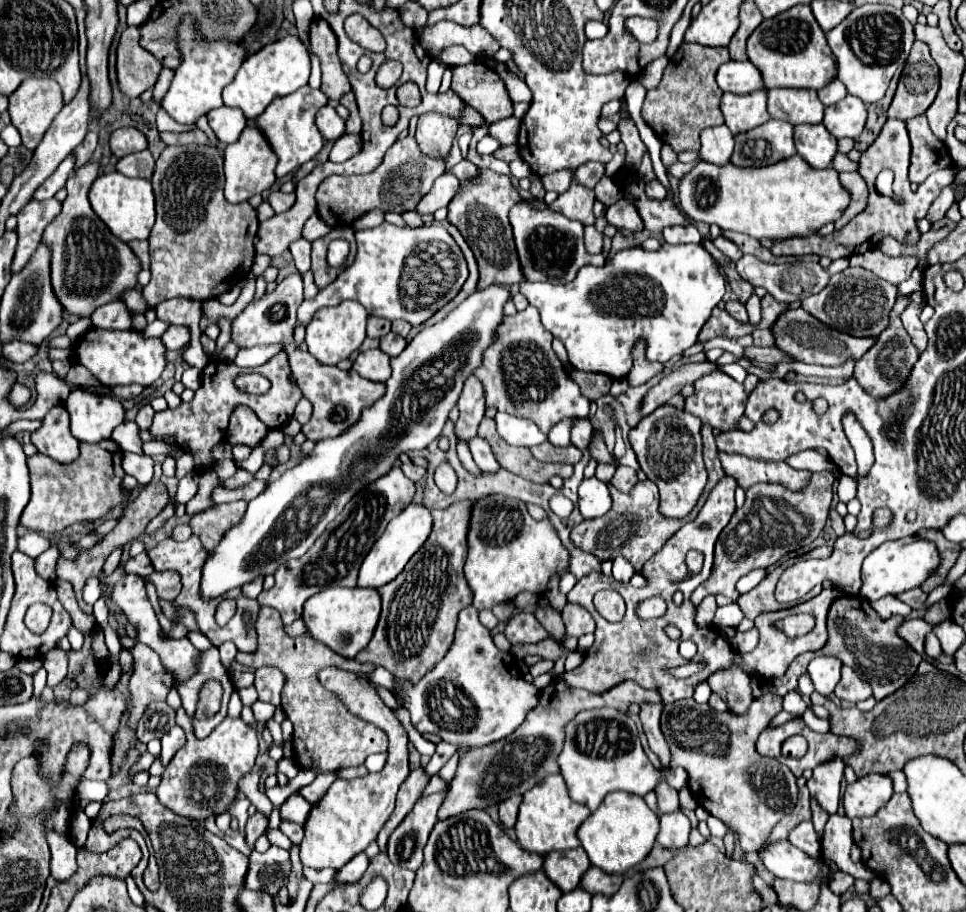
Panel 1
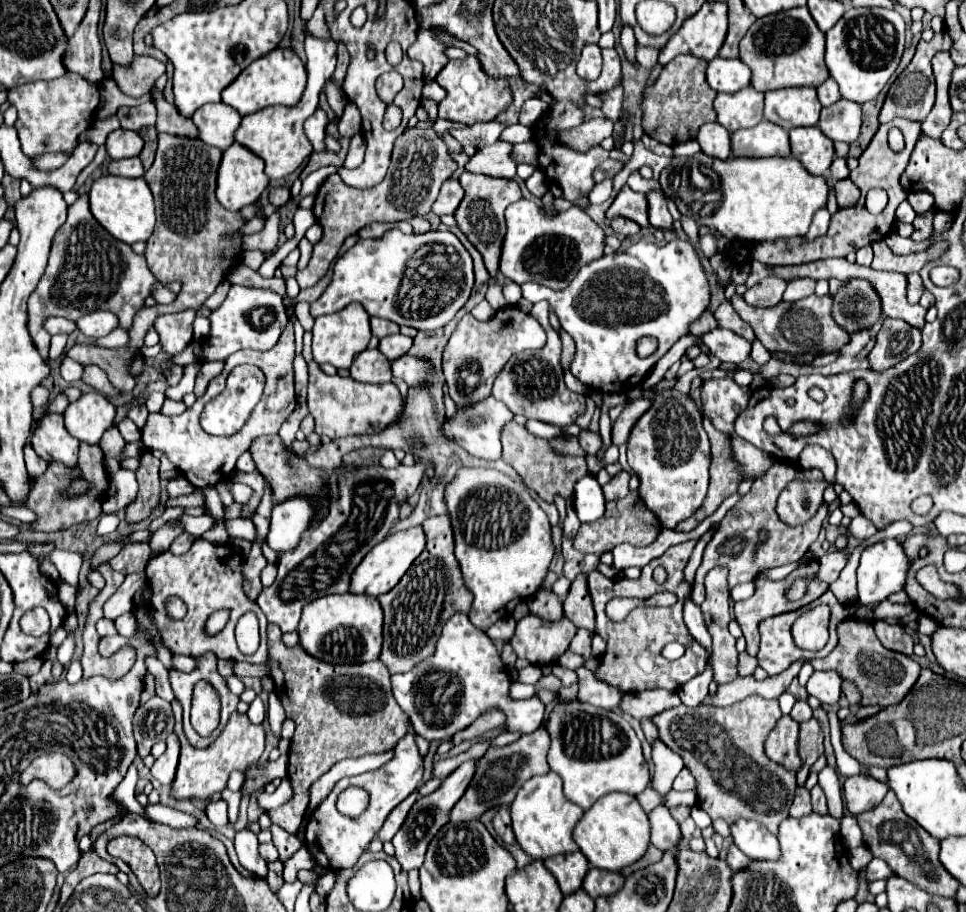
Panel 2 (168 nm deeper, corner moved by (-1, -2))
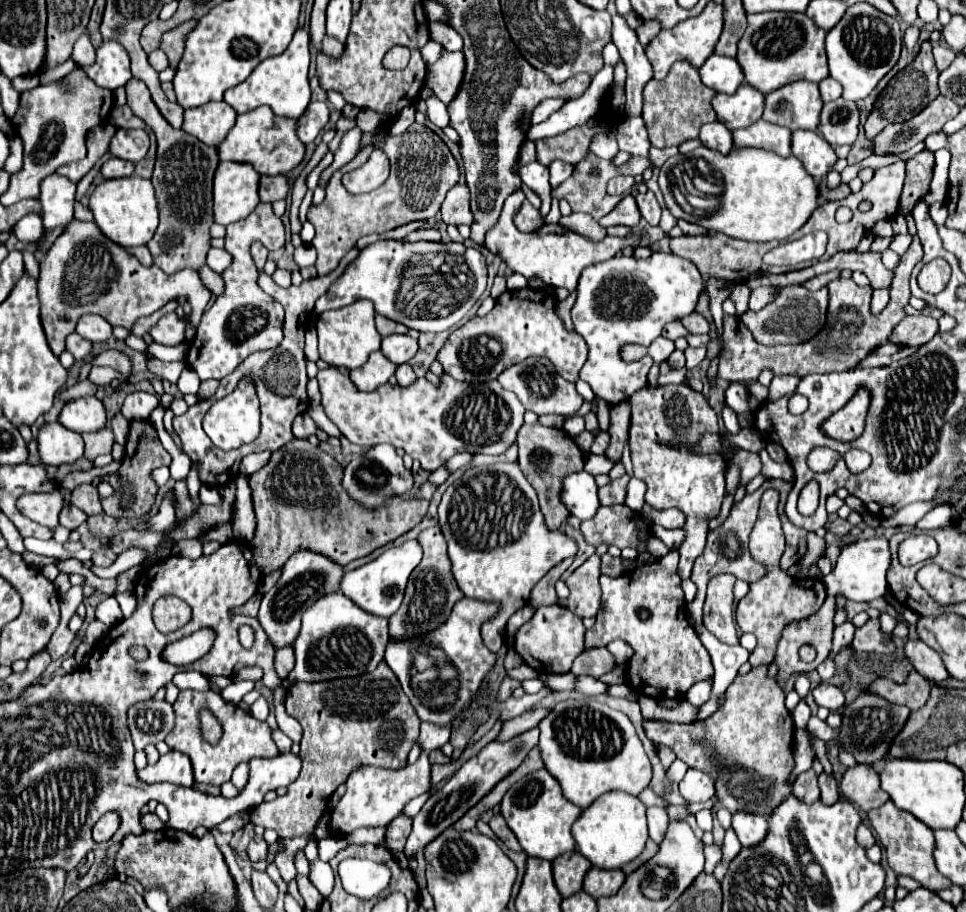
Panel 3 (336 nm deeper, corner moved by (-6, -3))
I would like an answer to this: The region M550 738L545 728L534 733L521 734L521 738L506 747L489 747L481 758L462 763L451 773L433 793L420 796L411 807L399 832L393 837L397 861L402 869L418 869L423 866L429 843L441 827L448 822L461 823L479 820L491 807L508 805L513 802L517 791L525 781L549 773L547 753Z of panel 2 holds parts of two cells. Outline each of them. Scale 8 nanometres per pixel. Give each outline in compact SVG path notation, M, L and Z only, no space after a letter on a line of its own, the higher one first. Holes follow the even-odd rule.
M539 728L534 733L521 734L521 738L506 747L489 747L485 755L479 758L477 770L469 788L463 797L457 801L450 811L450 822L461 823L479 820L480 817L491 807L508 805L513 802L517 791L525 781L539 775L549 773L547 753L549 752L550 738L545 728Z
M479 758L470 759L462 763L453 773L451 773L433 793L427 796L420 796L411 807L405 822L399 828L399 832L393 837L392 843L395 848L397 861L401 864L402 869L418 869L423 866L425 855L429 843L435 837L441 827L450 822L450 811L457 801L463 797L466 789L469 788L470 781L473 780L474 773L477 770Z

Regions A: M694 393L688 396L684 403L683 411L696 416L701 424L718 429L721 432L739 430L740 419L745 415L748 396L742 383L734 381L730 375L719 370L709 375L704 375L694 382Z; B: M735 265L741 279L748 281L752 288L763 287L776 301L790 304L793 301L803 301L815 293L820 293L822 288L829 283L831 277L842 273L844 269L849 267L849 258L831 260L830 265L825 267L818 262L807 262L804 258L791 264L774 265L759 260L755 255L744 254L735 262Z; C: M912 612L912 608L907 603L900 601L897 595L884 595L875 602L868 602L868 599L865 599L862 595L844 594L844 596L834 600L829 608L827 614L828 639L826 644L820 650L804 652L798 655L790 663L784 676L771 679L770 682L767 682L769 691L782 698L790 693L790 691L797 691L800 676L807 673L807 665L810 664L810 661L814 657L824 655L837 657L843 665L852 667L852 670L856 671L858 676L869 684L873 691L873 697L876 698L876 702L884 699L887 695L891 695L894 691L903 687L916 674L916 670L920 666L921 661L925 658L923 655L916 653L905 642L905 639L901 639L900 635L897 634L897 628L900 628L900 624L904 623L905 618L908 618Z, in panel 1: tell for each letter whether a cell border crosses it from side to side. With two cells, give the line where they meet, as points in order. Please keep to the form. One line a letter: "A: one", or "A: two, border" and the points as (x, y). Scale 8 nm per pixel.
A: one
B: one
C: two, border (871, 602), (871, 606), (884, 618), (898, 614), (904, 618)

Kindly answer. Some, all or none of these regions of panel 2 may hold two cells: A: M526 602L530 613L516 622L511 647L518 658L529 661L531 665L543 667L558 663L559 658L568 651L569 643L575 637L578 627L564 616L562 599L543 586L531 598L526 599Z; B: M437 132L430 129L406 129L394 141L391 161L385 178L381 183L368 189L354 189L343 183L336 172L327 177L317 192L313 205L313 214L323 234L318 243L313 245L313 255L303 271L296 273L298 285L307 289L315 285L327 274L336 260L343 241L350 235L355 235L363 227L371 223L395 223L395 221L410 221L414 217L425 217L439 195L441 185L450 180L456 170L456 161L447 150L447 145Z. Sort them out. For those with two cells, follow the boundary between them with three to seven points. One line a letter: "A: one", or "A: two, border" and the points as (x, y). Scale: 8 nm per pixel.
A: two, border (530, 613), (547, 620), (558, 620), (564, 616)
B: one

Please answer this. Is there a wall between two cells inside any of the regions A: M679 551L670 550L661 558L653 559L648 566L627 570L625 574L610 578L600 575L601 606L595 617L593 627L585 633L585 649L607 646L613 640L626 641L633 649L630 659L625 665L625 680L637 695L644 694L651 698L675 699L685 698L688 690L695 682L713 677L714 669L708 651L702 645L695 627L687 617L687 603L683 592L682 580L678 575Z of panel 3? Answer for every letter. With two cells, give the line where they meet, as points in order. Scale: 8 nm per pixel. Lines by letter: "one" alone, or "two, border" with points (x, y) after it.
A: one

